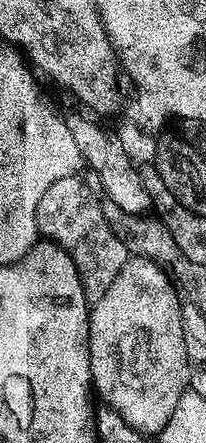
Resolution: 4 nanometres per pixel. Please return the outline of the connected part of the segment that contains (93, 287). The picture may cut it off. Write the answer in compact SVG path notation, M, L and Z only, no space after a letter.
M78 176L60 178L60 182L52 182L52 186L48 186L48 190L44 190L44 196L40 198L40 204L36 210L39 233L47 241L60 245L75 260L76 270L80 274L84 286L86 302L91 306L100 302L100 298L104 298L108 294L108 288L112 286L112 282L116 282L116 276L120 274L120 270L126 265L128 259L124 242L114 233L108 218L104 218L103 201L98 200L99 193L95 192Z

